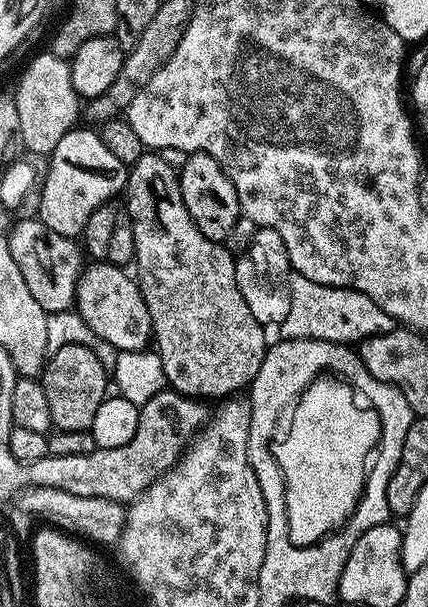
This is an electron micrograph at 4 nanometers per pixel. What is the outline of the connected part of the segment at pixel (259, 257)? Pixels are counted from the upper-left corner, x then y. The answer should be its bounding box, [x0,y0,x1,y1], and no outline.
[236,226,292,327]

